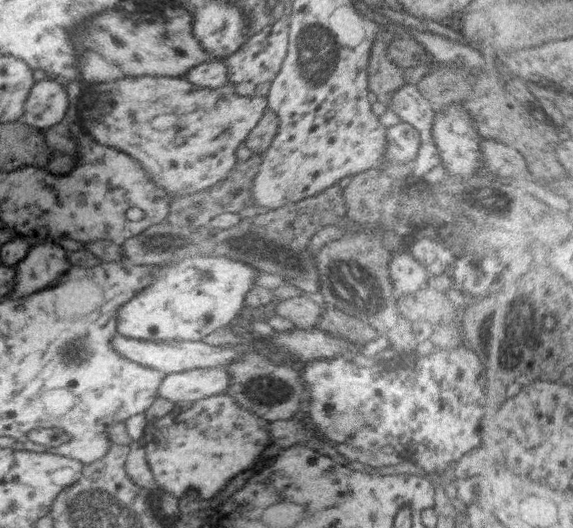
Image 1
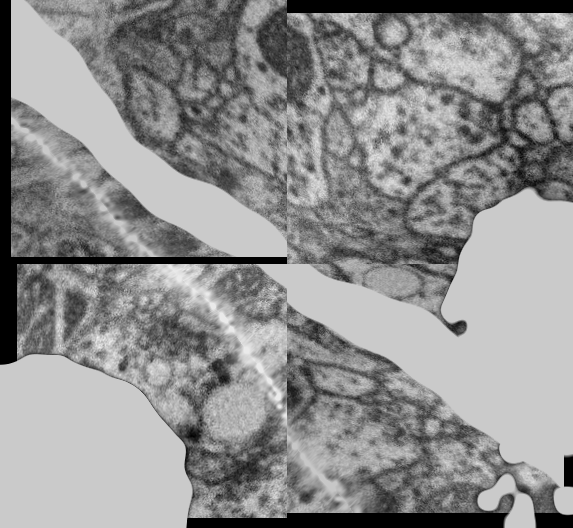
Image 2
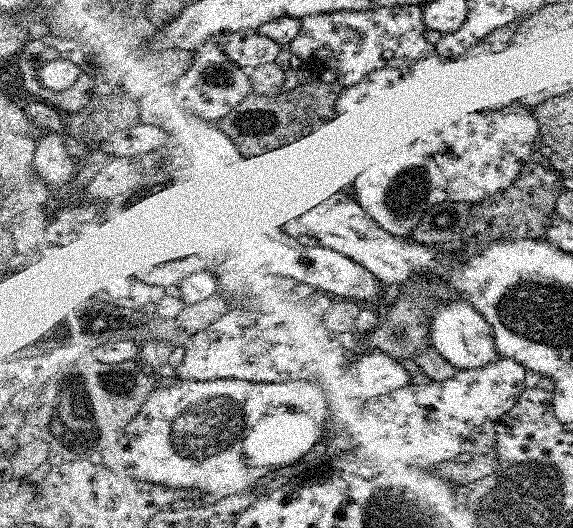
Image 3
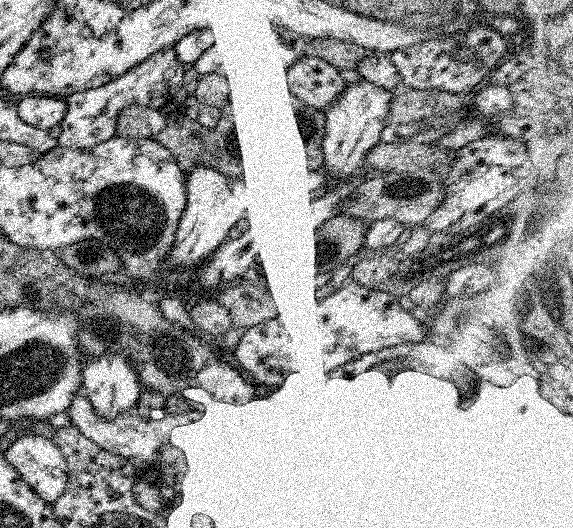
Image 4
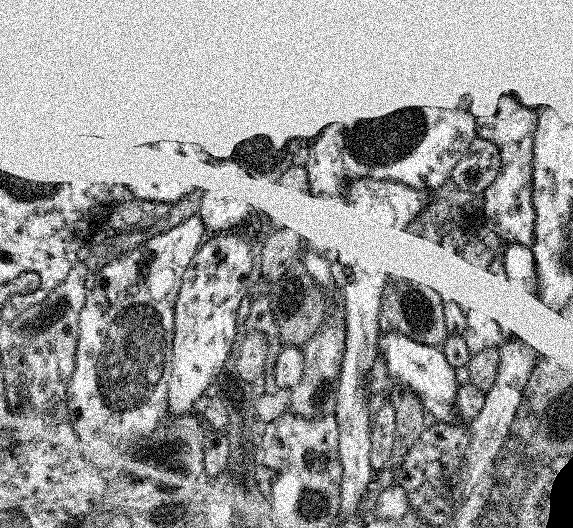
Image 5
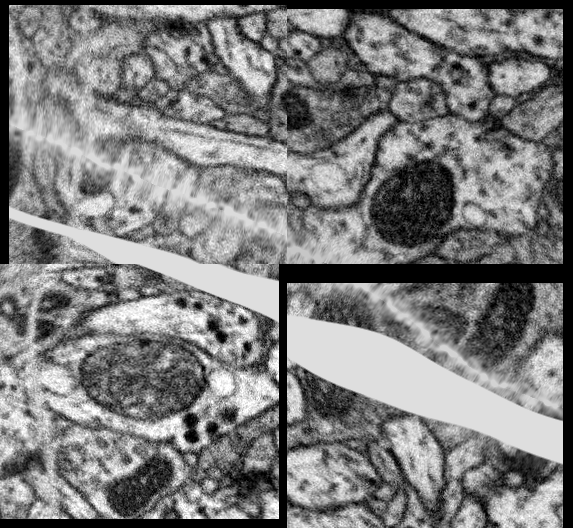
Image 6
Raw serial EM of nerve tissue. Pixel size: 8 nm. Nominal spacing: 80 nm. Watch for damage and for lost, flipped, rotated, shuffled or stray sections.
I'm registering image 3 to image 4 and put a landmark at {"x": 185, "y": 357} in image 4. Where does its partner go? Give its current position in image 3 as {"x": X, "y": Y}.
{"x": 387, "y": 336}

